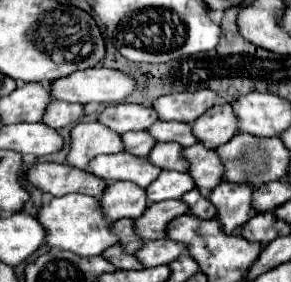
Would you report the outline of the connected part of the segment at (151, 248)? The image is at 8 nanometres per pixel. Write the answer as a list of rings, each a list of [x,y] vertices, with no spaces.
[[[171,238],[165,240],[147,240],[143,250],[137,252],[137,258],[145,266],[161,266],[161,264],[171,264],[175,258],[187,252],[187,246],[181,242],[175,242]]]

